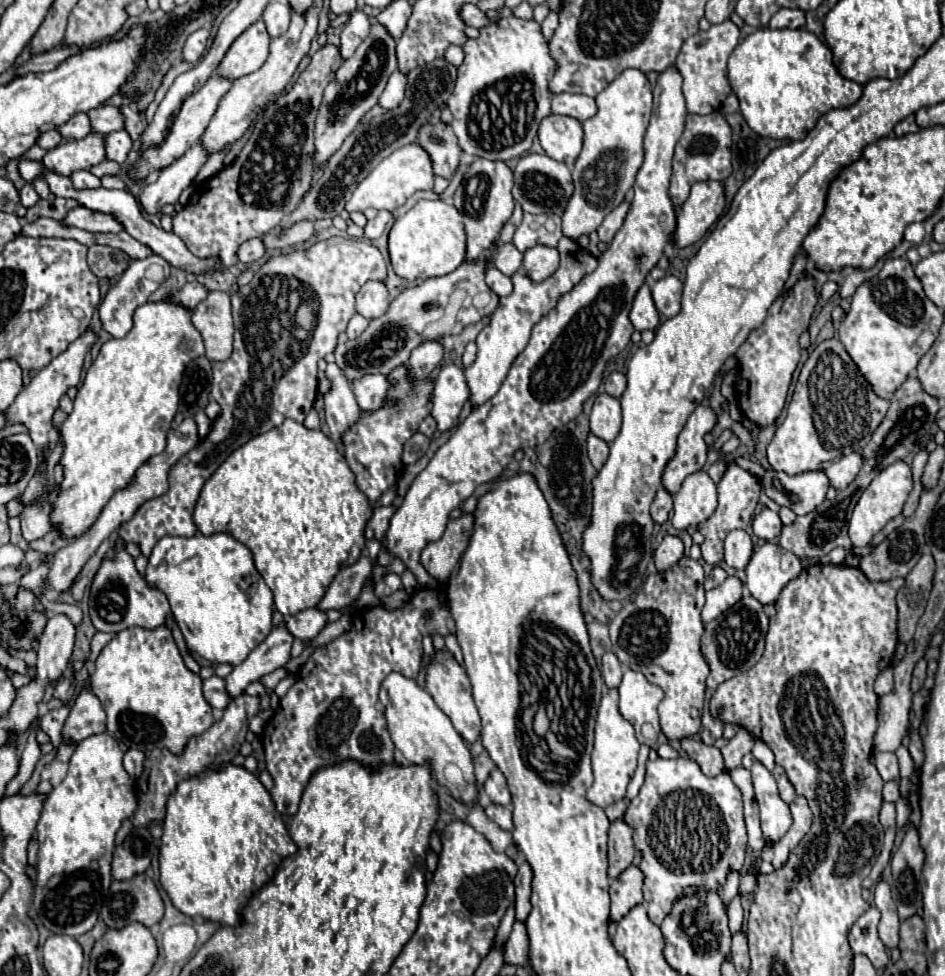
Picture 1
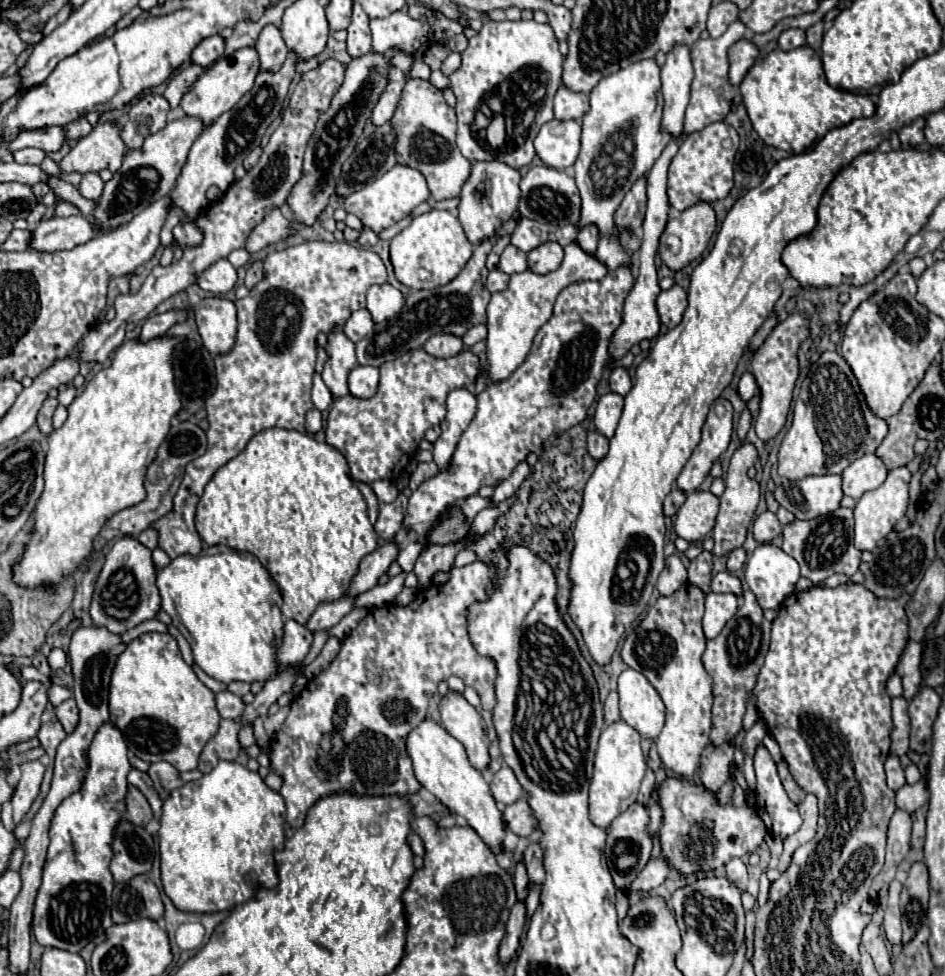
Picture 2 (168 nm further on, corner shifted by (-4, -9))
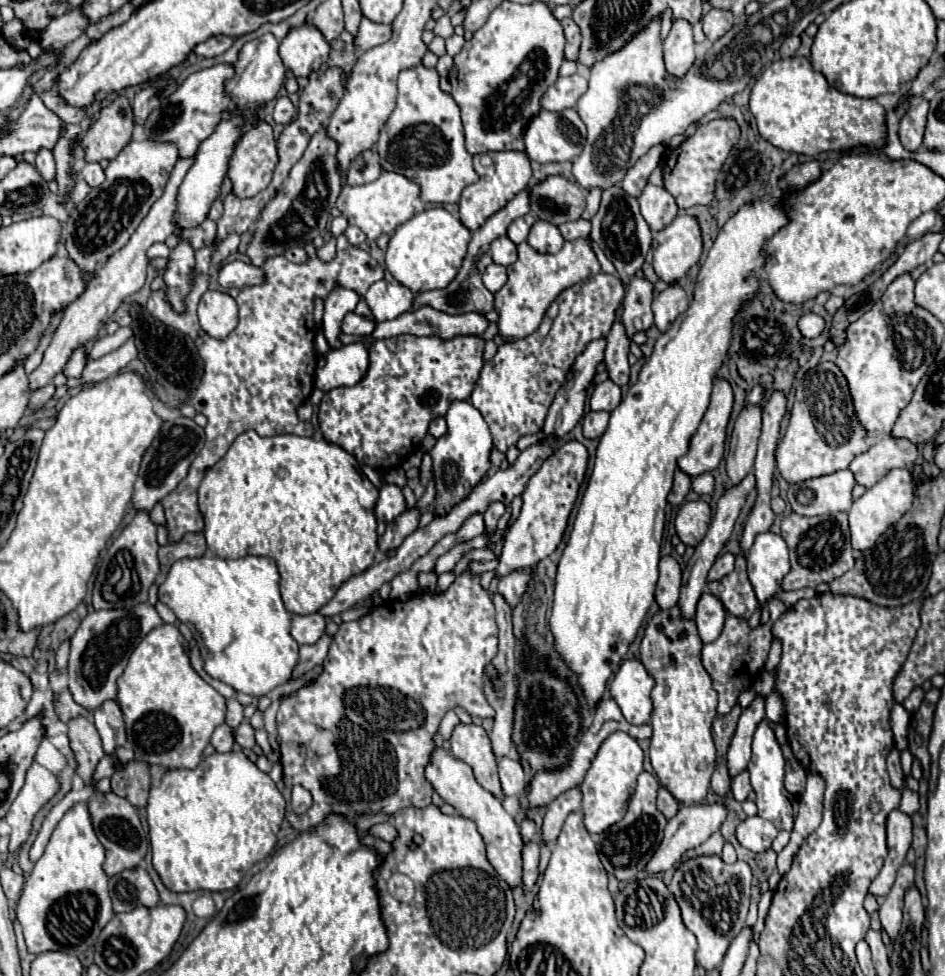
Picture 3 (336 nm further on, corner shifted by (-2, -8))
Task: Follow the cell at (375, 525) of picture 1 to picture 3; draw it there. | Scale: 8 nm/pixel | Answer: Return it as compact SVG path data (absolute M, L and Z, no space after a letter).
M384 484L380 488L380 498L376 502L376 518L380 522L392 522L406 510L402 490L396 484Z

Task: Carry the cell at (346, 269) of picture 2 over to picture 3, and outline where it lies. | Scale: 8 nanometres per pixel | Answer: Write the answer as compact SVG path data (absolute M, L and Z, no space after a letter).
M338 238L336 258L332 262L322 262L312 244L304 248L310 258L306 264L294 264L284 256L270 258L264 264L266 282L242 288L235 299L239 308L238 326L228 338L216 340L208 334L196 338L198 354L204 360L204 374L192 396L192 406L208 418L206 444L194 458L186 480L162 500L170 542L178 542L186 532L200 532L204 528L198 508L198 486L204 472L228 452L238 434L246 430L256 430L260 436L314 434L312 424L296 416L296 408L314 390L314 298L326 298L336 284L364 296L374 282L382 280L384 272L368 252L350 246L344 238Z

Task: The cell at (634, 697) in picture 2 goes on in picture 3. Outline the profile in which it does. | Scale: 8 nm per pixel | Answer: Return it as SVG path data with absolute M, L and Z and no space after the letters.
M636 658L624 660L610 682L610 692L630 724L648 724L652 714L650 692L654 678Z

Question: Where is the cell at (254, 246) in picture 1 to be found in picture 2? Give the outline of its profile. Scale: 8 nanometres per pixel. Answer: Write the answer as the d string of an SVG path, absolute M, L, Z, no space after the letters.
M236 249L228 255L228 261L238 269L238 267L244 267L250 263L250 253L246 249Z

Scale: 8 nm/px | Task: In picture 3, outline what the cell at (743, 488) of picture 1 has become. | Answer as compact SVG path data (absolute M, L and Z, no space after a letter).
M748 404L740 410L732 438L730 438L730 452L726 456L726 472L730 482L740 482L754 466L756 446L762 430L762 406Z

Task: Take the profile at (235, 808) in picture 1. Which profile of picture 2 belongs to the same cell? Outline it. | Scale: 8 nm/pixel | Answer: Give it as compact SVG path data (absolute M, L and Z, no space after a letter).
M220 761L198 781L174 789L160 819L164 893L184 913L232 911L262 887L278 885L276 851L284 849L284 799L240 763Z

